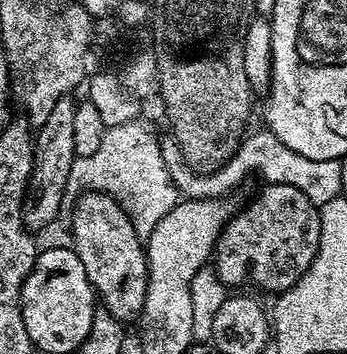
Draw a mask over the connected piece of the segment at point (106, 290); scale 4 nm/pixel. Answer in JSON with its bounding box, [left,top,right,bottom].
[72,190,147,324]

